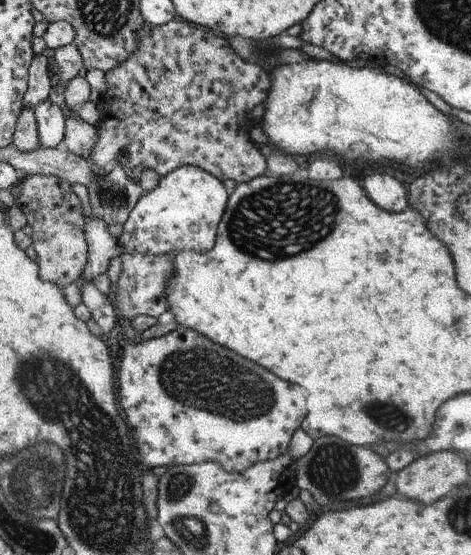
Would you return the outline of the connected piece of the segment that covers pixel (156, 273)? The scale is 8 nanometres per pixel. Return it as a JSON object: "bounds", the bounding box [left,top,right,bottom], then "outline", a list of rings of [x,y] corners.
{"bounds":[115,250,174,319],"outline":[[[122,250],[122,272],[118,280],[117,295],[115,296],[116,314],[122,314],[126,319],[132,319],[139,314],[158,317],[169,310],[164,282],[172,276],[174,255],[134,255]]]}

